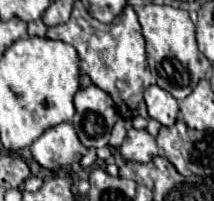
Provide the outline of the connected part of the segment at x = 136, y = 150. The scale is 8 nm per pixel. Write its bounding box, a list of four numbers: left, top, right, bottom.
[120,129,158,163]

